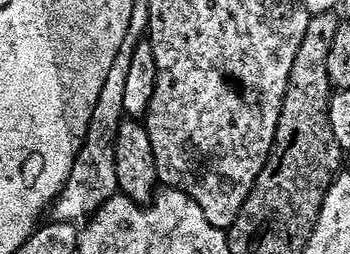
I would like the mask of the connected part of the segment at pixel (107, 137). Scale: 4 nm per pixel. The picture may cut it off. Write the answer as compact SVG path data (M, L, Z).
M125 62L113 64L111 70L107 70L107 78L103 78L99 96L92 104L90 120L87 122L87 134L75 154L71 174L67 174L67 182L63 182L59 194L53 199L52 219L80 221L92 216L98 208L103 206L103 202L118 195L119 183L115 178L115 134L125 116L124 100L130 91L128 90L129 75L131 75L131 69Z

